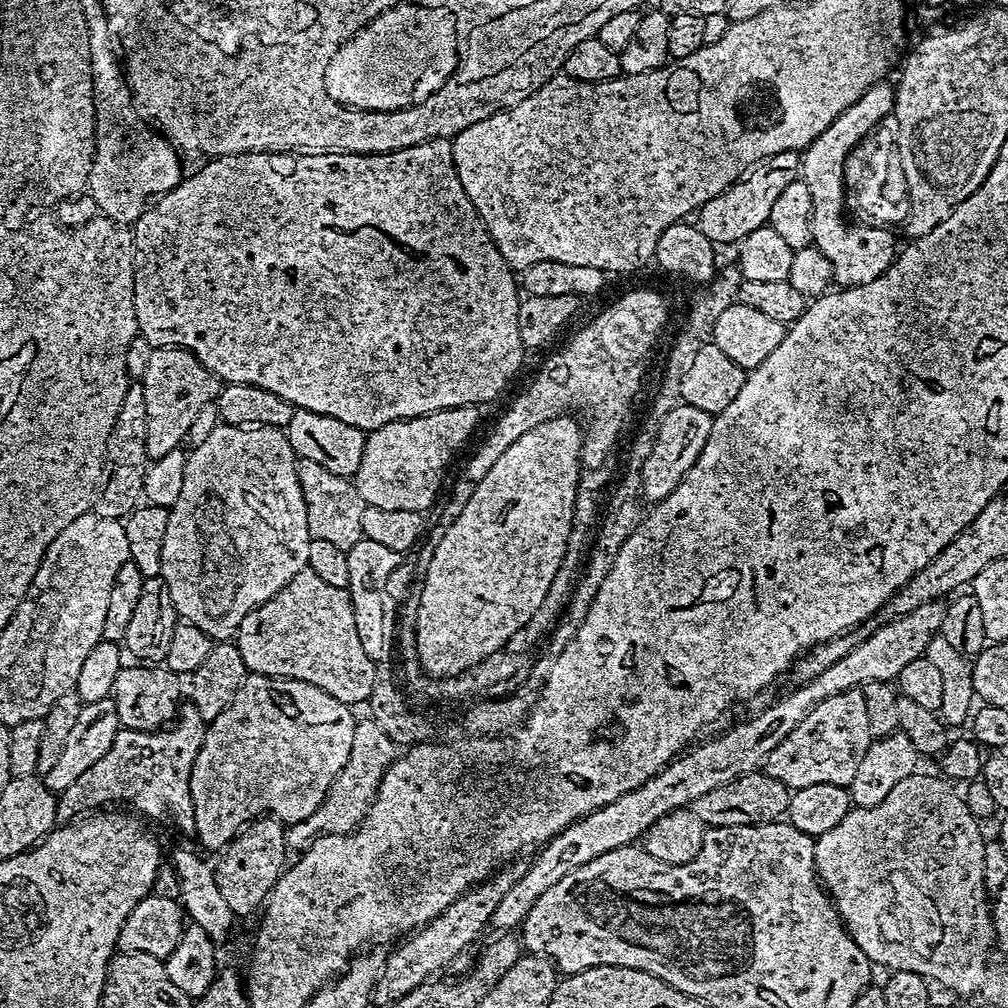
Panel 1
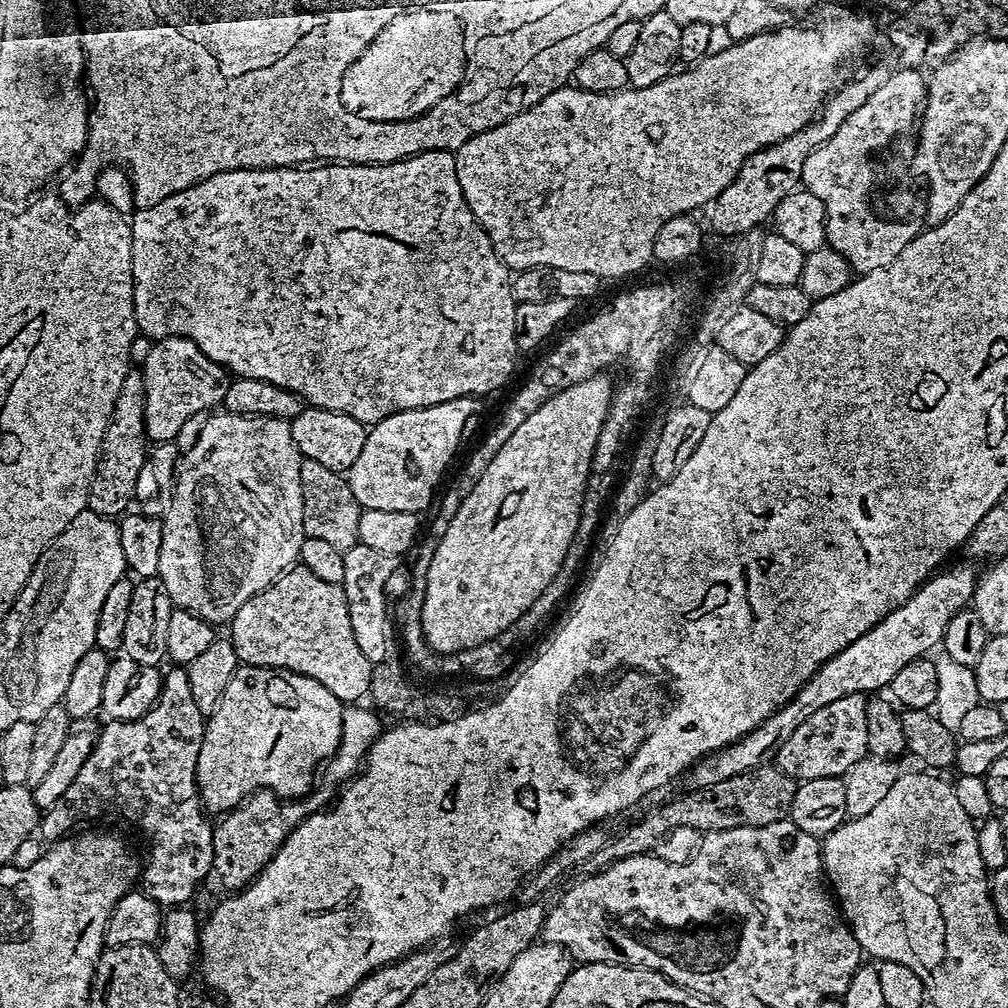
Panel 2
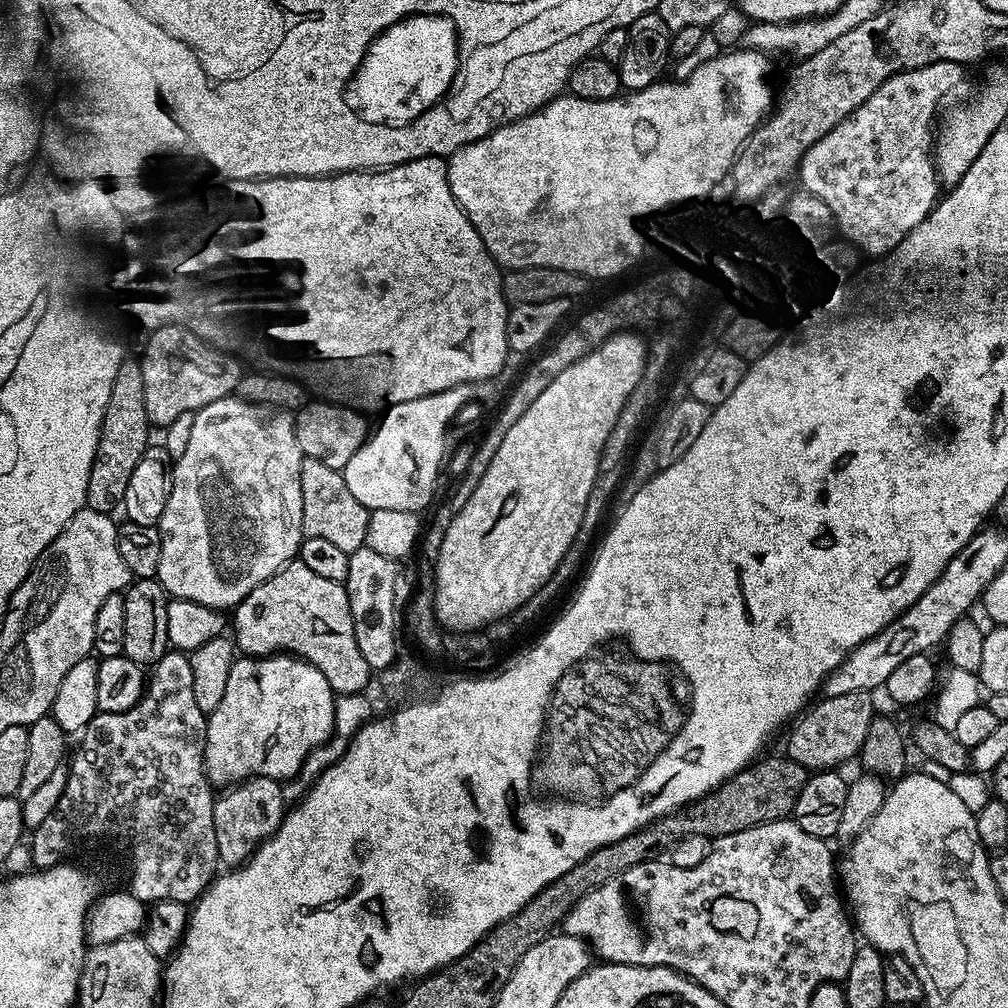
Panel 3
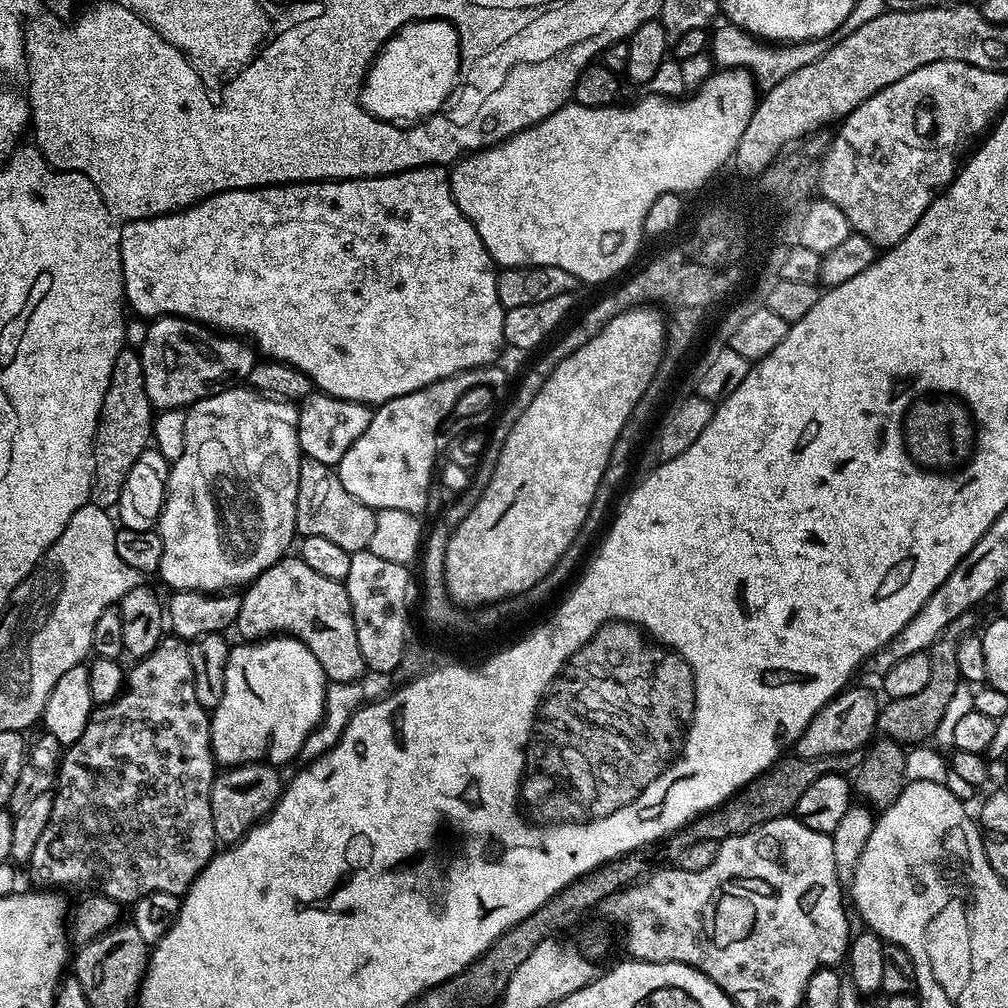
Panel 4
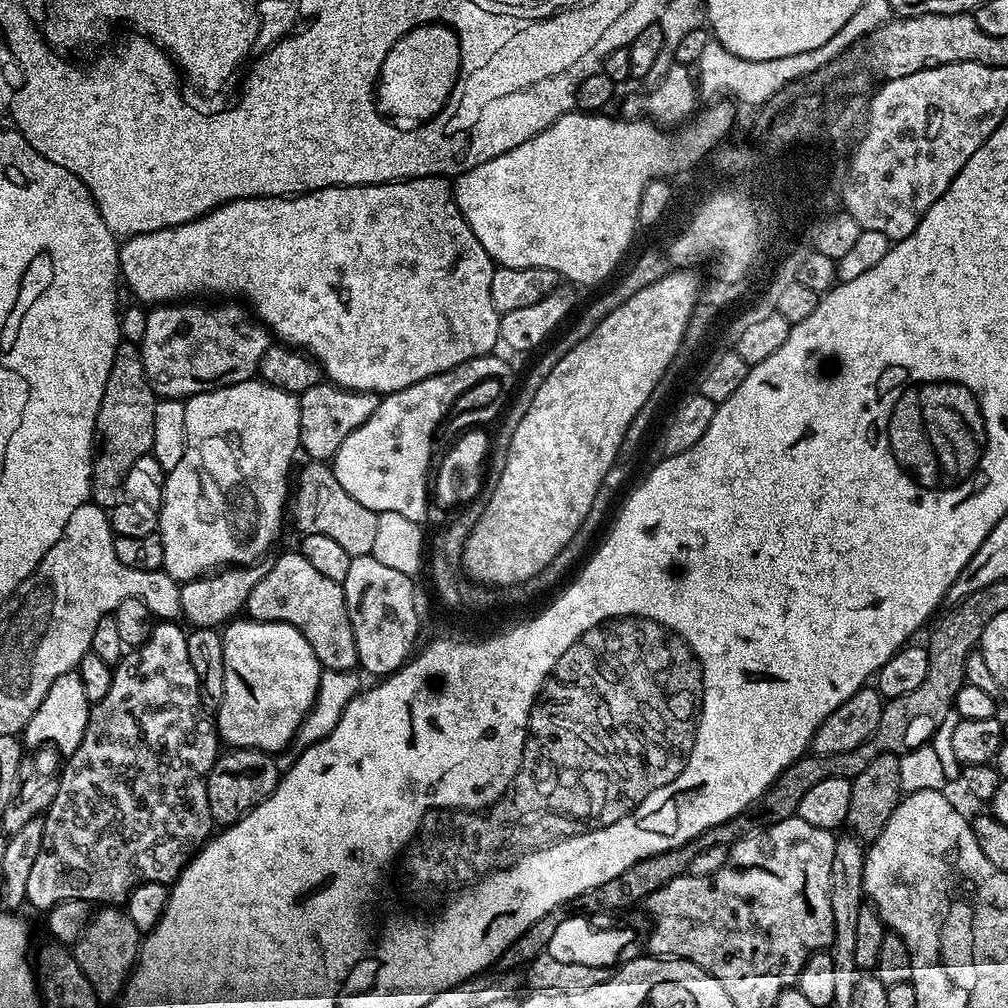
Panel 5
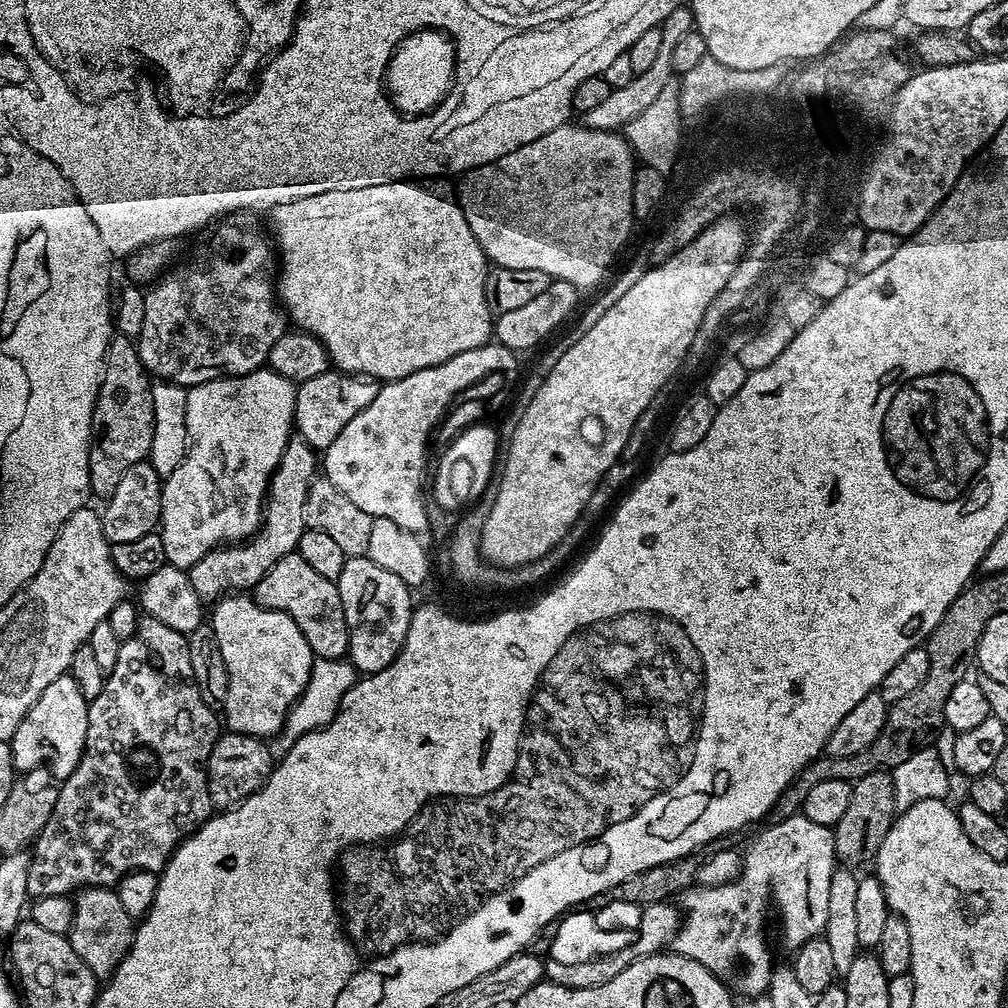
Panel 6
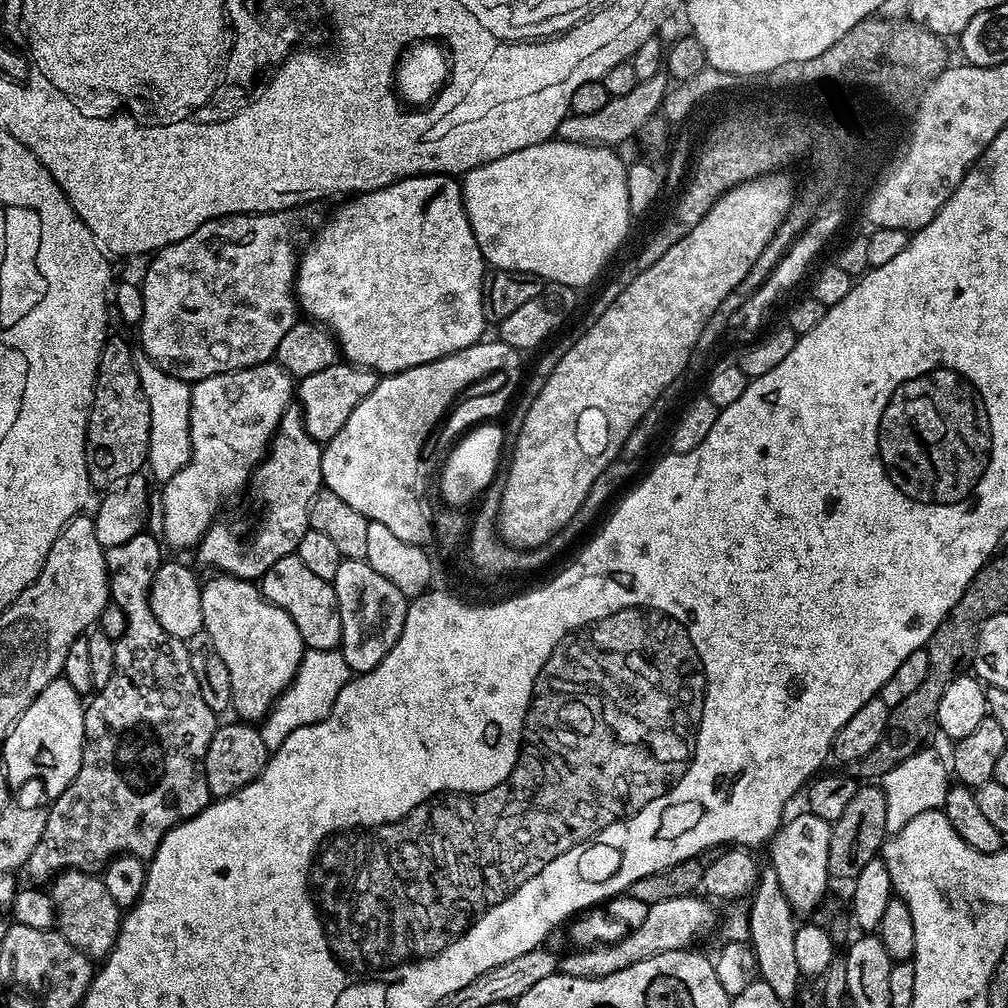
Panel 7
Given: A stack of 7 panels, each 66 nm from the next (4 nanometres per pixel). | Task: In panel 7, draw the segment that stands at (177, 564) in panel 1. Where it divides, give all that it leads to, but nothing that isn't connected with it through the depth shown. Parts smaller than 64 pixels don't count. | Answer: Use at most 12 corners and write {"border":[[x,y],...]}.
{"border":[[277,362],[192,384],[190,462],[165,545],[195,549],[268,455],[294,380]]}

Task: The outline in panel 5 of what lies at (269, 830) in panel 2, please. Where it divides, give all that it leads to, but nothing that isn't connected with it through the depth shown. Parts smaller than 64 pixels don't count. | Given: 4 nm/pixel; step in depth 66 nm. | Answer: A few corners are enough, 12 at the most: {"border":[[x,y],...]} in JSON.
{"border":[[217,755],[206,794],[217,825],[236,824],[280,785],[277,757]]}

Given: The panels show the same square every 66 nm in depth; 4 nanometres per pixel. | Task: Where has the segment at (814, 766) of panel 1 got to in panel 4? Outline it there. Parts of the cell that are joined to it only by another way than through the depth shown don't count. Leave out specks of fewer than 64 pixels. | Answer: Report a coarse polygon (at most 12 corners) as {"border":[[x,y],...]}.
{"border":[[845,688],[796,739],[795,755],[861,751],[877,731],[881,701]]}

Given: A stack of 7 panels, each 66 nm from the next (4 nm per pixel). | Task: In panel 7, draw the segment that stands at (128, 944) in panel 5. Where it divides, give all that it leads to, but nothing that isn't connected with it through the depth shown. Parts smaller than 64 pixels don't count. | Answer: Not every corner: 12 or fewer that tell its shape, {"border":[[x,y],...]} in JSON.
{"border":[[65,869],[50,891],[60,935],[107,959],[123,911],[103,879]]}

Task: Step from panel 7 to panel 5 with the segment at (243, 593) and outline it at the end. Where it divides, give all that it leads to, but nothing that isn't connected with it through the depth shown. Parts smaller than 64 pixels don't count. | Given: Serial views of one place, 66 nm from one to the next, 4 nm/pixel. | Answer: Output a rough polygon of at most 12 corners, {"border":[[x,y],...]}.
{"border":[[289,624],[223,629],[229,749],[280,754],[321,667]]}

